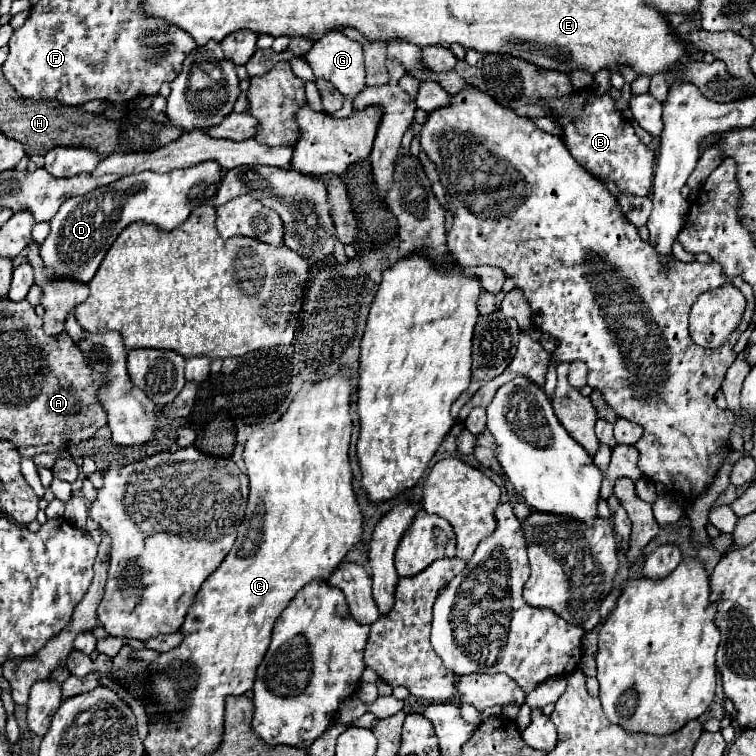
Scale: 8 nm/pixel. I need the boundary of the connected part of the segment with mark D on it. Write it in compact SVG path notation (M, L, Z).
M205 161L195 167L175 169L165 175L151 171L129 175L91 193L67 199L51 219L51 231L39 249L41 261L45 265L45 277L89 283L107 255L107 249L111 249L113 241L127 225L147 223L161 231L173 231L189 217L193 207L197 207L197 201L187 201L191 187L201 181L217 183L219 177L221 167L215 161Z

